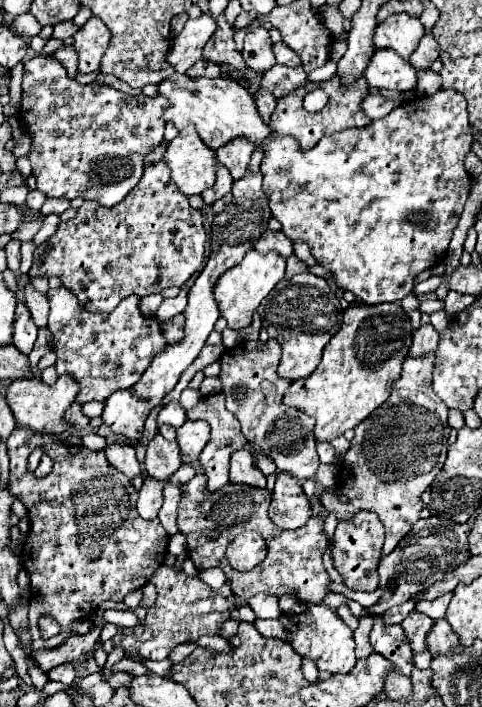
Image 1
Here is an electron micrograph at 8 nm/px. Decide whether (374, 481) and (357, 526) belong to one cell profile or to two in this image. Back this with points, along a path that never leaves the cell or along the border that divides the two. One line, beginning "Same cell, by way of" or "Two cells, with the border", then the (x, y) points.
Two cells, with the border (339, 521), (353, 517), (358, 511), (374, 512), (379, 517), (380, 523), (383, 523), (384, 526), (384, 544), (381, 550), (381, 558)

